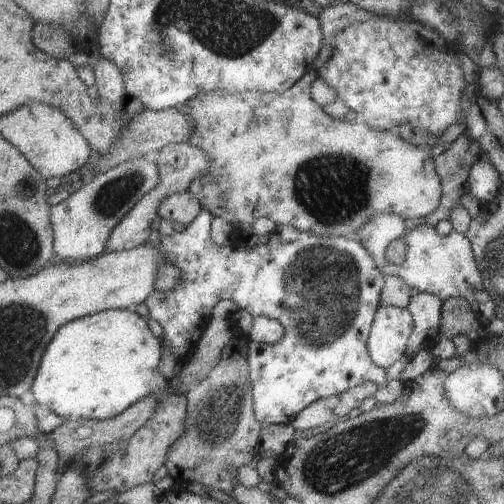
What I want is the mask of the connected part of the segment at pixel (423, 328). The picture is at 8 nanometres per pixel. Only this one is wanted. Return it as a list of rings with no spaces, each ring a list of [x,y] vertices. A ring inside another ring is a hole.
[[[415,293],[408,306],[415,326],[406,348],[407,360],[412,359],[421,351],[431,351],[435,347],[442,336],[443,307],[443,299],[429,293]]]

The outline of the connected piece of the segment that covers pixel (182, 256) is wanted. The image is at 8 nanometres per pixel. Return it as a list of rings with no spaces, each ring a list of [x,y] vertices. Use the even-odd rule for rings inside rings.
[[[203,207],[201,214],[199,214],[197,220],[195,220],[191,226],[185,227],[185,230],[180,232],[174,231],[173,234],[169,236],[161,237],[161,252],[163,252],[163,256],[167,256],[167,260],[171,264],[174,264],[181,270],[181,280],[179,280],[179,286],[177,286],[175,290],[163,292],[156,289],[155,293],[151,294],[145,302],[150,318],[154,319],[155,322],[163,328],[163,344],[169,348],[169,351],[175,356],[175,360],[177,360],[179,365],[183,366],[186,361],[190,360],[190,357],[194,354],[194,350],[203,336],[201,332],[197,332],[197,314],[201,314],[201,318],[209,318],[209,316],[213,314],[211,308],[217,306],[219,300],[232,300],[236,302],[237,306],[240,306],[241,309],[250,310],[256,316],[275,319],[277,322],[281,322],[283,328],[285,328],[285,336],[283,336],[283,340],[277,342],[277,344],[249,343],[248,360],[251,384],[253,384],[254,391],[256,418],[263,425],[291,424],[310,404],[324,398],[329,398],[330,396],[343,394],[347,392],[347,390],[351,390],[354,386],[362,385],[364,382],[373,382],[373,384],[376,384],[379,388],[384,387],[388,383],[387,371],[373,362],[368,346],[370,334],[382,300],[382,291],[383,288],[385,288],[387,279],[385,274],[376,266],[373,254],[371,254],[361,242],[355,240],[353,237],[308,234],[300,240],[291,243],[282,242],[279,239],[265,244],[259,242],[259,244],[253,246],[251,250],[249,250],[249,248],[234,248],[232,245],[217,246],[211,239],[211,222],[213,222],[213,218],[213,214]]]

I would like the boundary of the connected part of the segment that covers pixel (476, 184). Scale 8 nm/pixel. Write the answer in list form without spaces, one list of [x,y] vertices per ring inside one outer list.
[[[479,154],[469,173],[469,191],[479,200],[482,208],[491,204],[501,192],[503,181],[487,154]]]

